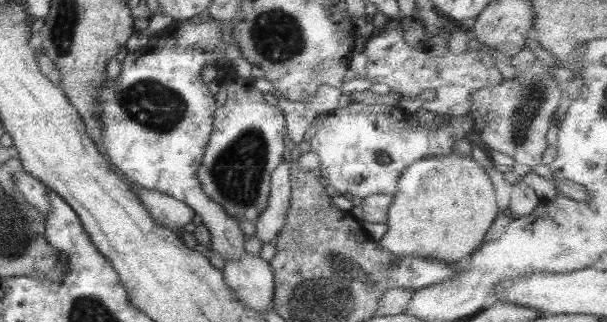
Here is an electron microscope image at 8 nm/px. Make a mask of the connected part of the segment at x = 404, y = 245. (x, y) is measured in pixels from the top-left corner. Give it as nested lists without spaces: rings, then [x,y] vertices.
[[[453,152],[450,155],[422,158],[406,167],[398,179],[397,191],[387,213],[385,223],[388,230],[378,241],[383,252],[392,253],[396,257],[408,255],[438,259],[450,265],[455,265],[464,256],[476,252],[500,211],[496,203],[495,188],[487,169],[489,167],[482,167],[472,156],[459,156]]]

